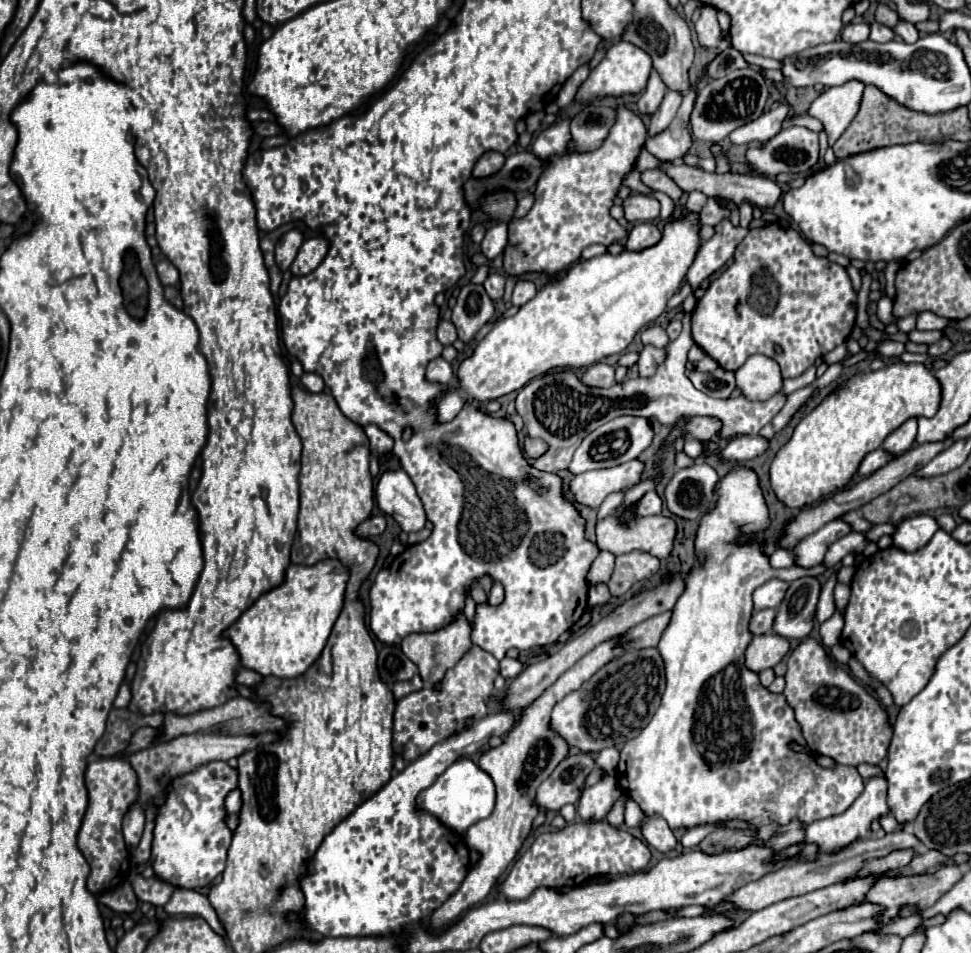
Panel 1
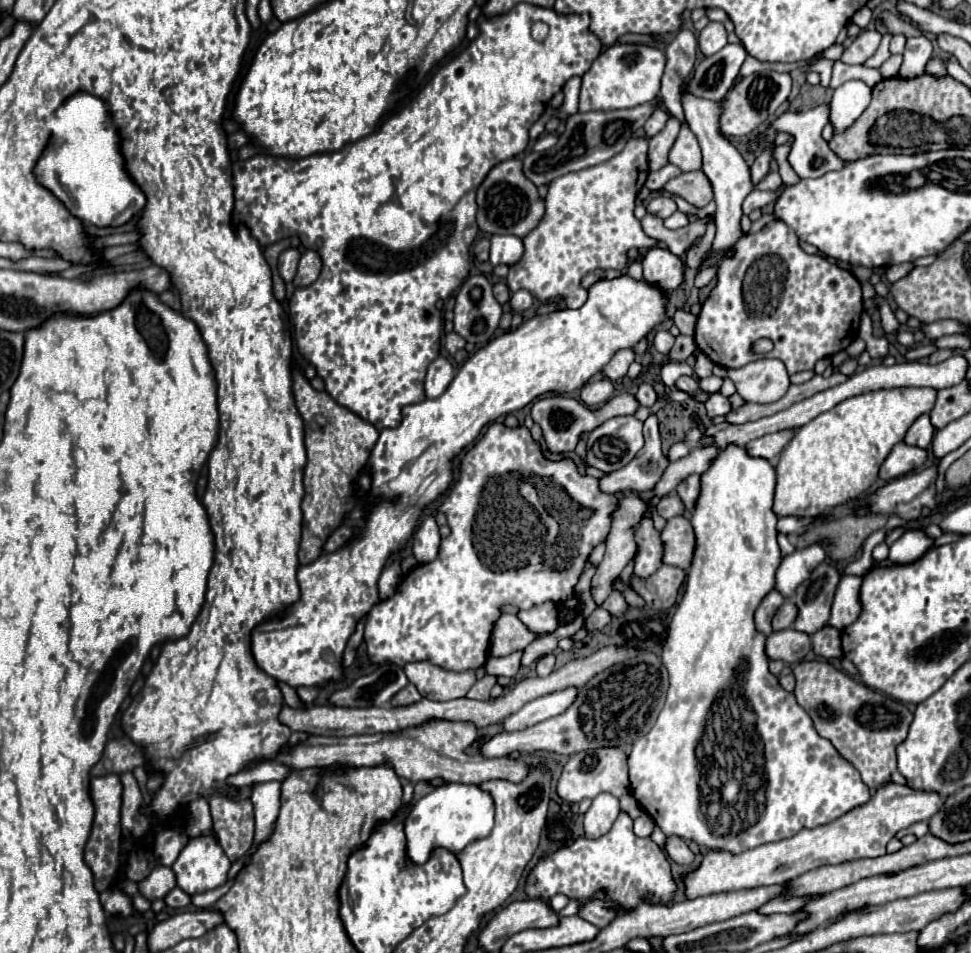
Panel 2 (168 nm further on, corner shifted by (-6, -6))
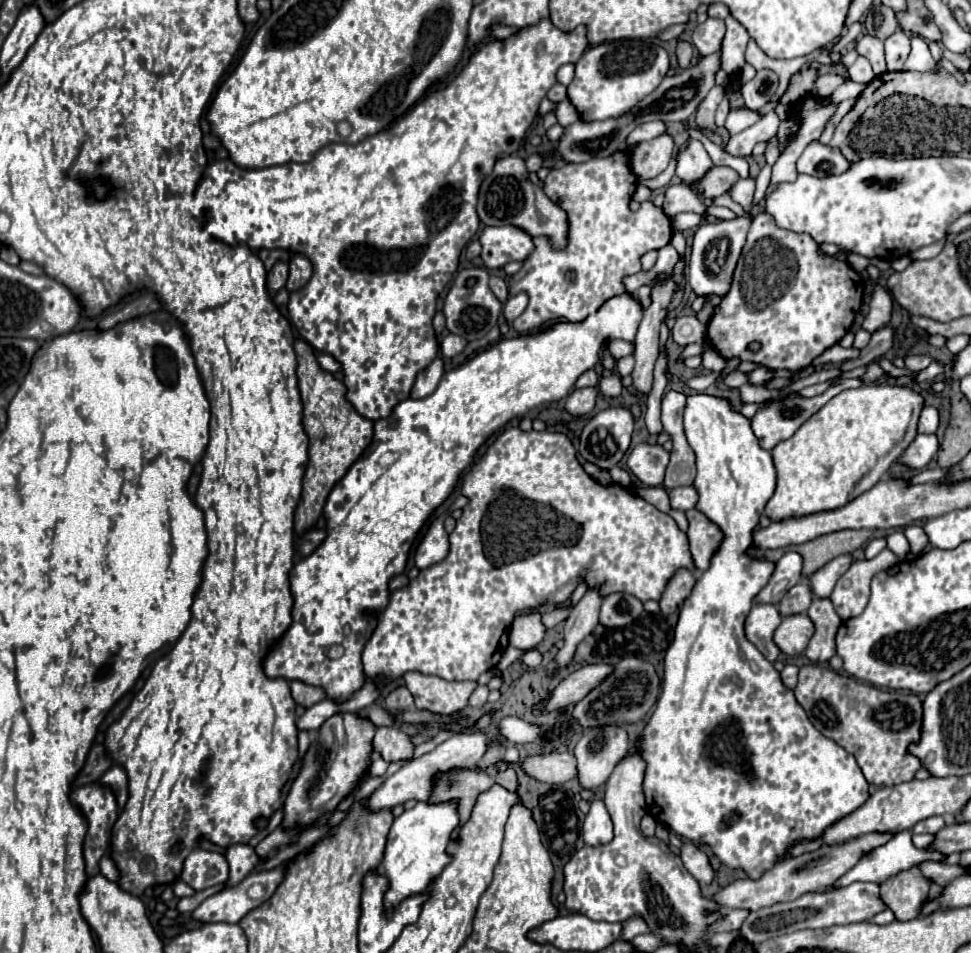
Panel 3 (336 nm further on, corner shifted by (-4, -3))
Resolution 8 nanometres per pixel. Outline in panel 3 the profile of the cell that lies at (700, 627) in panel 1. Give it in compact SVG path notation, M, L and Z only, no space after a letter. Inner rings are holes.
M689 395L687 397L687 407L685 407L685 435L687 441L691 445L691 449L697 455L697 477L695 477L695 491L699 495L695 509L701 511L711 523L715 523L721 533L723 533L723 541L717 547L717 551L711 557L711 565L707 571L703 571L697 577L697 583L691 591L691 595L683 601L681 611L679 611L679 621L675 627L675 637L671 647L665 653L665 675L663 675L663 689L661 689L661 697L657 701L657 707L649 719L649 723L645 725L645 729L641 731L641 735L635 739L633 747L635 751L641 755L641 759L647 763L645 767L645 779L643 779L643 793L645 793L645 803L647 803L647 813L653 815L659 823L665 823L671 831L675 831L677 835L693 841L693 843L707 843L713 853L721 859L723 865L731 867L731 869L743 869L751 879L757 879L761 875L761 871L769 869L775 865L775 861L779 857L785 855L785 849L799 841L799 839L813 839L819 837L823 833L823 829L827 829L831 823L835 823L837 819L849 815L851 811L855 811L857 807L861 807L867 797L869 797L869 783L865 781L865 777L861 775L861 769L857 767L857 761L851 753L847 753L843 747L839 747L833 739L821 735L809 721L809 717L805 715L803 707L795 701L793 691L789 691L779 673L775 671L775 667L761 655L761 651L745 637L745 619L747 613L755 601L755 597L759 595L759 591L767 585L767 581L771 579L773 571L775 571L775 563L757 555L749 555L749 547L753 547L753 531L759 525L759 517L761 511L765 509L767 501L771 499L773 491L775 491L775 465L773 465L773 457L769 451L761 449L753 431L751 431L751 423L749 419L745 419L743 415L739 415L737 411L731 409L731 405L725 399L717 399L711 395Z

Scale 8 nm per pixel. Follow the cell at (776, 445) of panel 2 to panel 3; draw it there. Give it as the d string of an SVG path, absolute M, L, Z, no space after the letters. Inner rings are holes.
M873 363L873 365L867 367L867 373L865 373L863 377L859 377L859 379L845 379L845 381L841 381L841 383L829 387L823 395L817 395L817 397L811 397L811 399L801 399L801 397L797 397L797 399L787 399L787 401L775 399L767 409L757 411L757 415L755 415L753 421L751 421L753 433L755 433L755 437L759 439L759 445L761 445L763 449L771 451L777 443L789 439L813 413L817 413L827 401L831 401L831 399L833 399L835 395L839 395L843 389L851 389L851 387L857 387L857 385L869 385L871 381L875 381L875 379L881 377L881 375L883 375L883 369L881 369L877 363Z

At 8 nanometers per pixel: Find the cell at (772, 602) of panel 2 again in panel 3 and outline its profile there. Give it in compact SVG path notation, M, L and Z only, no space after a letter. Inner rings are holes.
M755 603L745 621L747 639L765 655L767 661L775 661L779 657L779 647L773 643L773 631L781 623L781 615L771 603Z

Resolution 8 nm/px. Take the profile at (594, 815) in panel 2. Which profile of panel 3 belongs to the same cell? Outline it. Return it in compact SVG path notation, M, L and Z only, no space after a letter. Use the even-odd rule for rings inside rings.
M601 799L591 801L591 809L582 824L581 834L587 845L603 845L613 839L613 825L607 807Z

